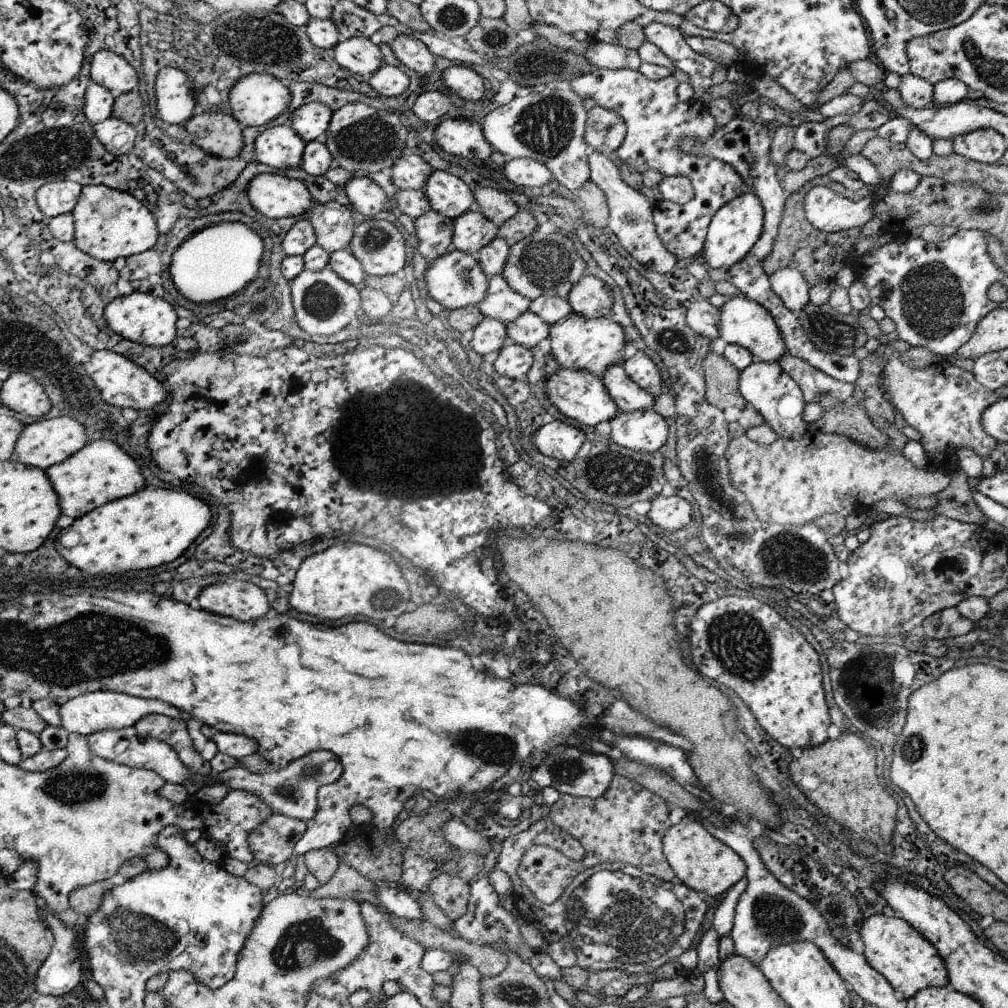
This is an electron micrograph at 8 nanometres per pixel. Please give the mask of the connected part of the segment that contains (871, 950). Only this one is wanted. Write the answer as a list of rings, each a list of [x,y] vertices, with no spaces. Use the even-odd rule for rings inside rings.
[[[883,914],[864,919],[860,929],[862,953],[866,962],[911,1001],[916,993],[928,987],[948,987],[949,972],[936,947],[925,939],[913,926],[900,917]]]

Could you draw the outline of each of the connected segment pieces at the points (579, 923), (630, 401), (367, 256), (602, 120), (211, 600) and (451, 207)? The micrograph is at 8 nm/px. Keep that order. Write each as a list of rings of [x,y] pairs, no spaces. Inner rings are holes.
[[[546,816],[536,820],[527,830],[517,835],[510,835],[502,842],[500,855],[494,868],[503,870],[513,882],[513,893],[516,908],[526,924],[537,928],[544,938],[545,943],[556,940],[564,941],[572,946],[577,954],[576,965],[589,971],[600,971],[604,968],[619,969],[635,975],[652,974],[665,962],[676,960],[681,954],[694,944],[696,934],[700,932],[704,914],[707,908],[714,905],[703,894],[688,888],[684,883],[679,885],[672,881],[662,881],[661,878],[646,878],[644,870],[631,864],[621,862],[605,862],[582,871],[572,884],[552,904],[540,903],[533,892],[522,882],[518,876],[520,862],[524,853],[534,844],[548,844],[554,846],[554,838],[570,838],[570,834],[558,828],[553,820]]]
[[[620,363],[611,364],[601,376],[608,394],[620,411],[650,409],[656,399],[646,390],[641,389],[627,374]]]
[[[385,219],[362,221],[354,227],[354,236],[348,248],[360,261],[366,275],[384,276],[401,274],[406,264],[406,246],[403,233]]]
[[[596,105],[587,110],[585,143],[590,151],[606,156],[617,151],[627,131],[624,119],[616,112]]]
[[[220,578],[220,582],[212,583],[205,586],[197,596],[200,608],[202,610],[212,610],[212,614],[224,614],[224,616],[232,616],[232,618],[244,618],[244,622],[256,620],[266,614],[270,614],[267,596],[262,589],[248,581],[235,581],[231,585],[225,582],[227,578]]]
[[[434,170],[424,186],[431,208],[454,220],[467,210],[475,208],[473,192],[456,175]]]

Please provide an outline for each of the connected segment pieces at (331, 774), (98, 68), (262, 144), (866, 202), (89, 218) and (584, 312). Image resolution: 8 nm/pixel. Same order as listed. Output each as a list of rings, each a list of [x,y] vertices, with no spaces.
[[[312,751],[303,757],[290,761],[283,769],[270,773],[253,773],[240,766],[216,773],[213,780],[230,790],[241,790],[255,794],[274,813],[289,816],[301,821],[309,821],[317,811],[317,793],[326,785],[336,783],[342,776],[343,766],[332,751]]]
[[[103,50],[94,55],[91,64],[91,82],[95,82],[117,97],[138,87],[136,70],[114,51]]]
[[[288,123],[270,126],[254,139],[254,160],[277,171],[295,169],[301,166],[306,146],[305,140]]]
[[[814,187],[803,203],[802,213],[809,224],[825,233],[860,229],[871,219],[872,201],[868,197],[854,202],[828,187]]]
[[[104,185],[83,186],[71,213],[75,226],[75,245],[89,257],[102,262],[114,262],[120,256],[128,258],[146,252],[156,244],[158,238],[154,216],[129,192],[110,190]]]
[[[584,275],[567,296],[571,310],[582,317],[597,319],[612,310],[612,290],[596,276]]]

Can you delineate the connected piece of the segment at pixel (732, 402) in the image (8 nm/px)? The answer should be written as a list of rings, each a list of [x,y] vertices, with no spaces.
[[[710,351],[702,361],[705,374],[705,397],[716,408],[736,406],[744,408],[746,402],[739,391],[740,371],[724,356]]]

